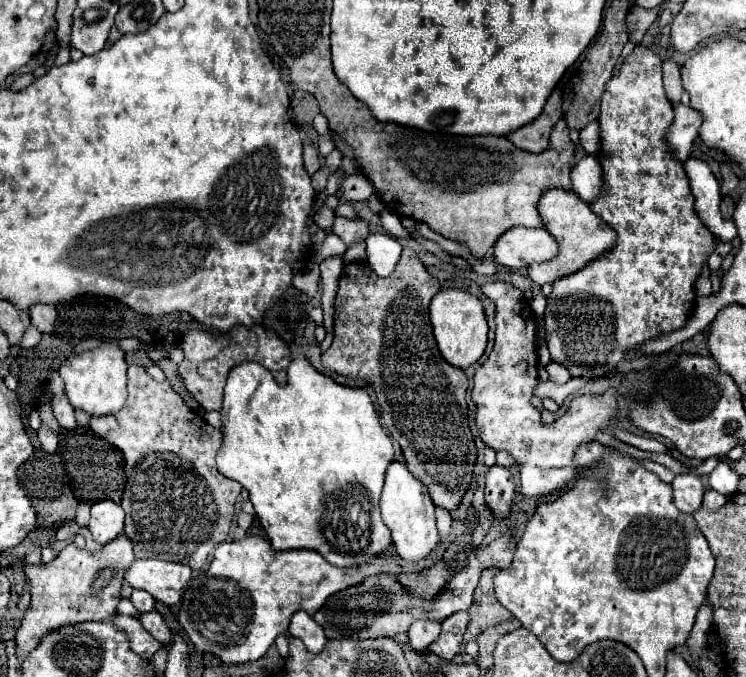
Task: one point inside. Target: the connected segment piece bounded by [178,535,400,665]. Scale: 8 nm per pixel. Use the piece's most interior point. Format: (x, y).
(235, 610)

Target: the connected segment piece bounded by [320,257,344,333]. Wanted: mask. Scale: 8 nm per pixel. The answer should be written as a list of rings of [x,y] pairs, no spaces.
[[[328,257],[320,263],[320,277],[322,277],[322,311],[324,311],[324,329],[332,333],[332,307],[338,289],[338,279],[342,275],[344,263],[342,257]]]

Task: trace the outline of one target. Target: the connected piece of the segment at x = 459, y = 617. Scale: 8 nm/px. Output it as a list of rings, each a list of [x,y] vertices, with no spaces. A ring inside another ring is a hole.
[[[460,611],[448,617],[446,621],[442,621],[440,639],[430,645],[430,651],[452,661],[460,653],[460,645],[462,645],[468,621],[470,621],[470,611]]]

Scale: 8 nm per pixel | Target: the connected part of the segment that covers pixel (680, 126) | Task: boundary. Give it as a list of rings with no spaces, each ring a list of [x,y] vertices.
[[[674,105],[674,121],[672,127],[668,129],[666,141],[676,157],[676,161],[680,161],[684,165],[684,161],[688,159],[692,141],[698,135],[698,125],[702,125],[702,117],[698,111],[692,111],[688,105]]]

